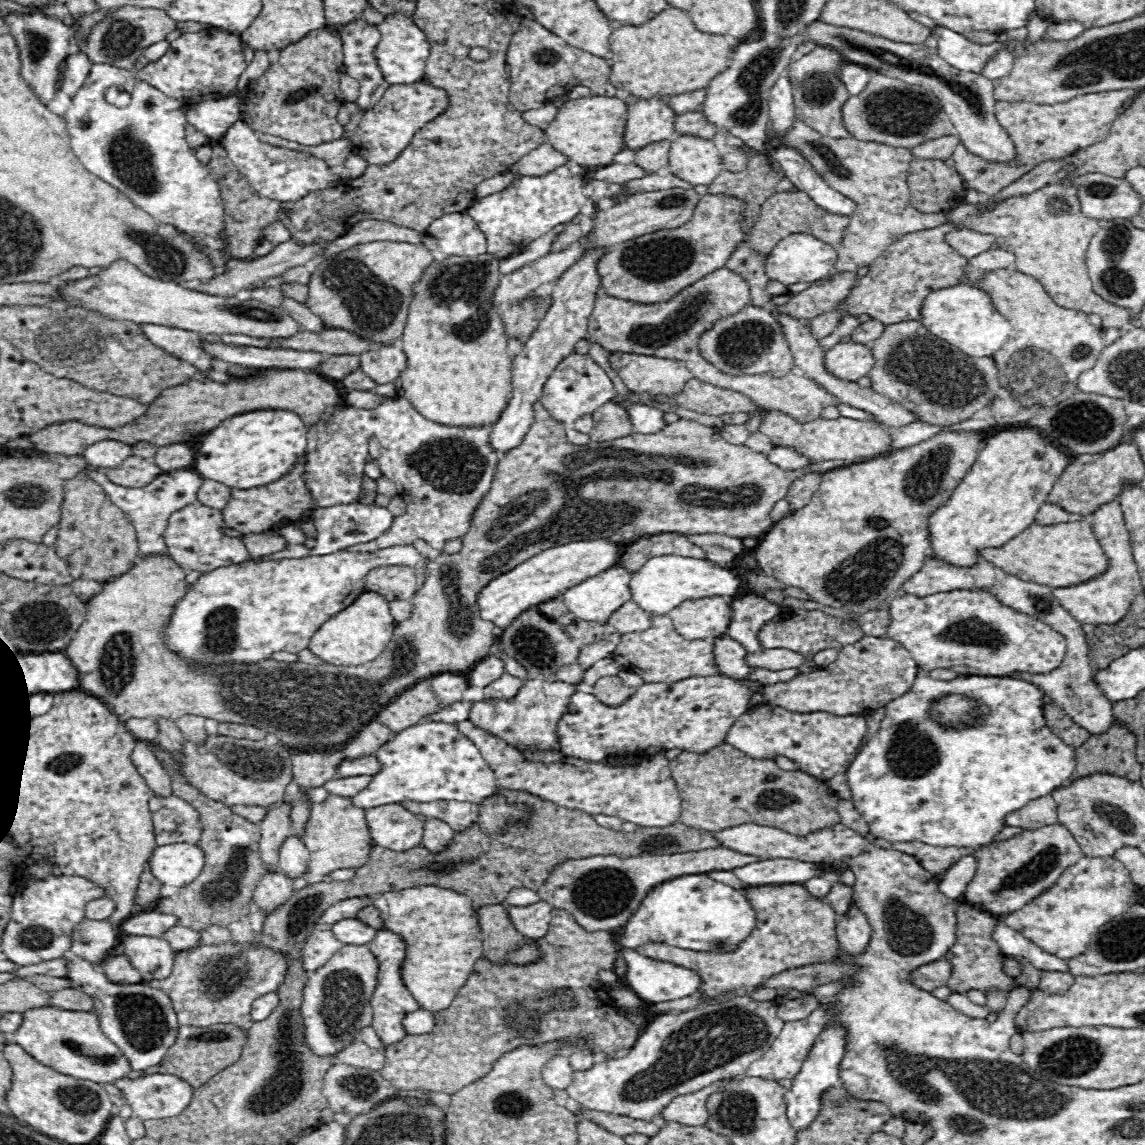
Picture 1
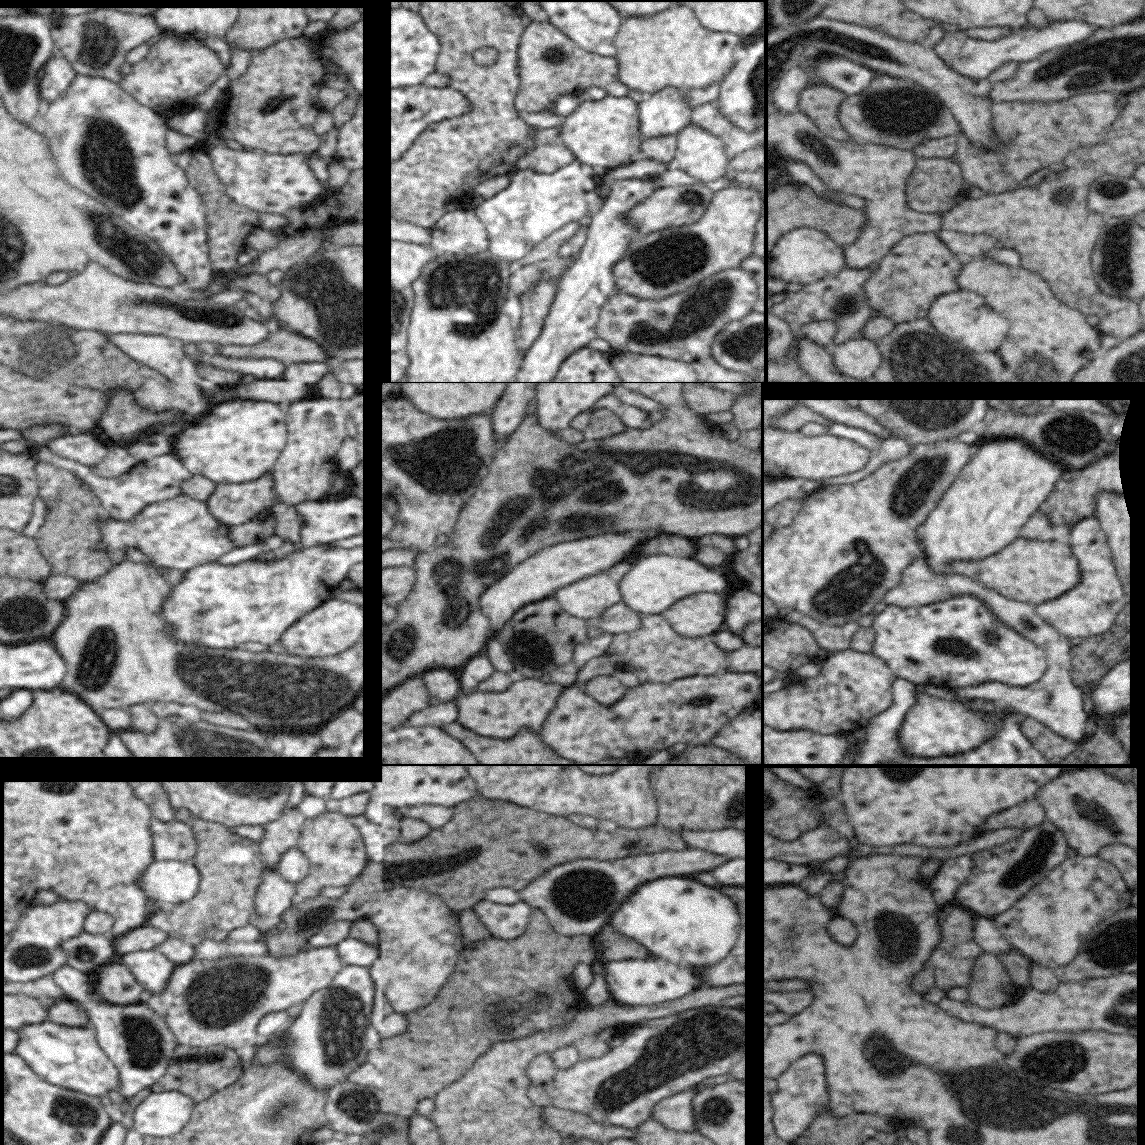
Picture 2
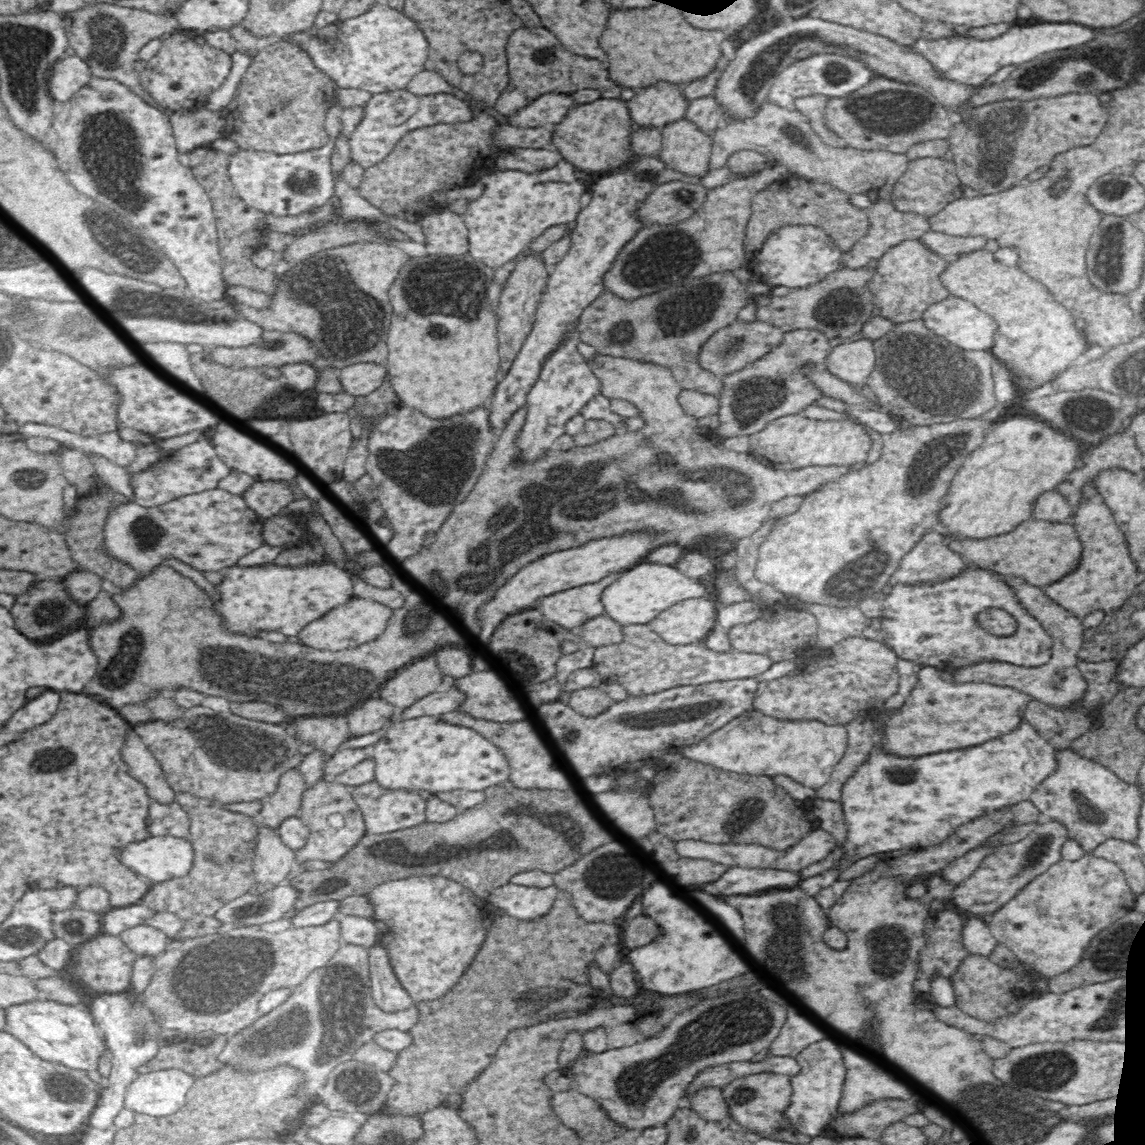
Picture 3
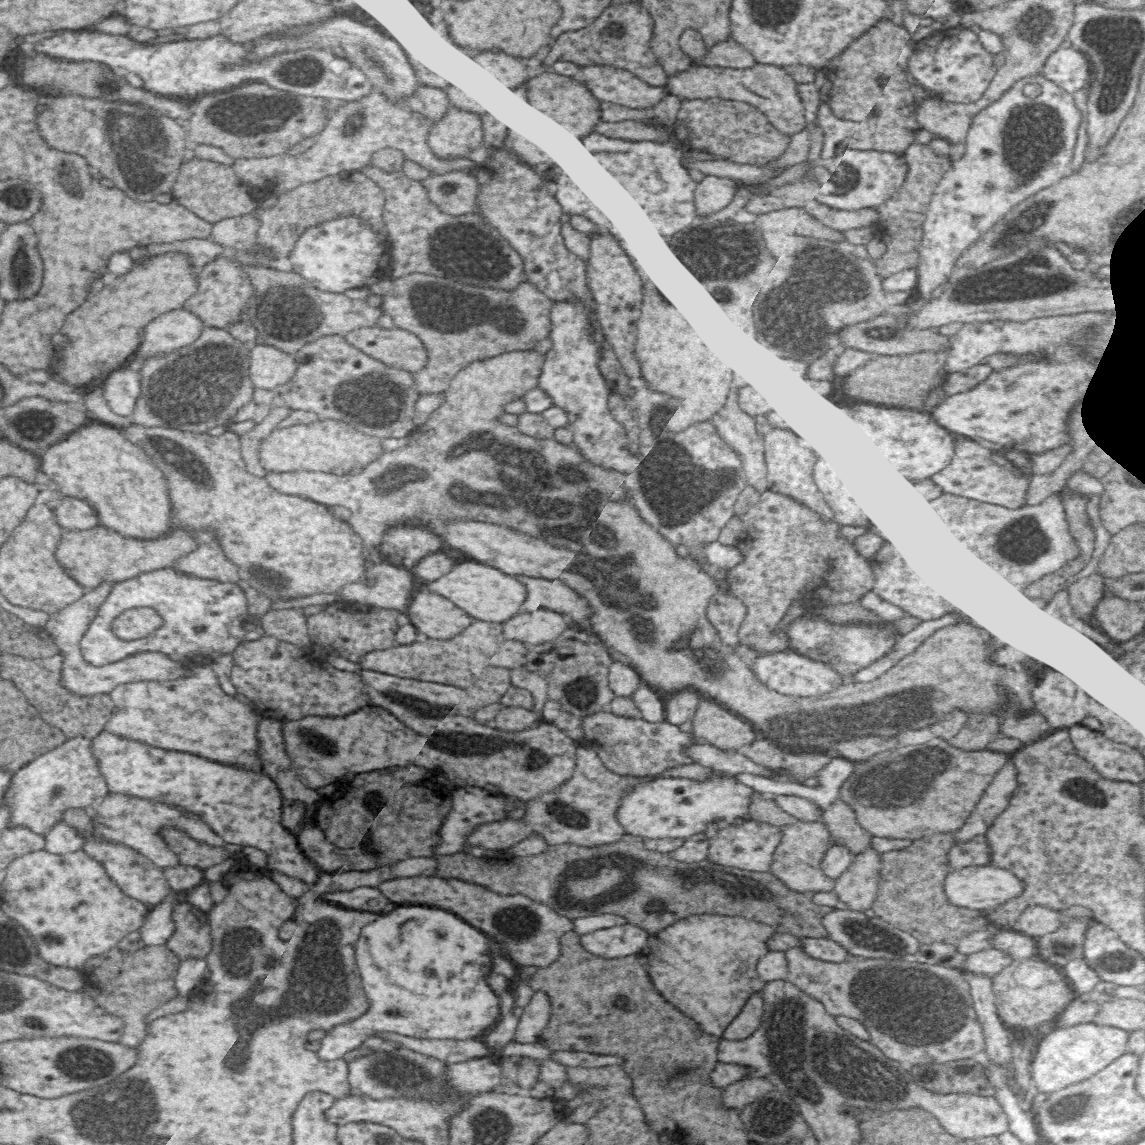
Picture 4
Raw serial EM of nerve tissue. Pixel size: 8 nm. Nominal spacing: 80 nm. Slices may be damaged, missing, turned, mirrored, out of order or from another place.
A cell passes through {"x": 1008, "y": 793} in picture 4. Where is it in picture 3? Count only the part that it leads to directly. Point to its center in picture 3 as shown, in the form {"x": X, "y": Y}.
{"x": 140, "y": 760}

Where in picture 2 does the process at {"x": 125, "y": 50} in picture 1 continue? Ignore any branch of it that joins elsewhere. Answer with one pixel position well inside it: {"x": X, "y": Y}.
{"x": 96, "y": 44}

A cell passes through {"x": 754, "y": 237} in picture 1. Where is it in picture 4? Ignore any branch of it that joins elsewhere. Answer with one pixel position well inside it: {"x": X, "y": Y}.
{"x": 348, "y": 194}

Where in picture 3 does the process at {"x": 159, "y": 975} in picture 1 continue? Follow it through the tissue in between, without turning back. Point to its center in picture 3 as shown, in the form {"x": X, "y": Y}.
{"x": 146, "y": 941}

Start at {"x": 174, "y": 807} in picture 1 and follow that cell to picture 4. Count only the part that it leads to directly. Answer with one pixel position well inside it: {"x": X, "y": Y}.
{"x": 972, "y": 854}

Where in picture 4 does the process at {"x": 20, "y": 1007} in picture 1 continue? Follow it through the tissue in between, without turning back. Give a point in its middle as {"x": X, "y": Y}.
{"x": 1131, "y": 1015}

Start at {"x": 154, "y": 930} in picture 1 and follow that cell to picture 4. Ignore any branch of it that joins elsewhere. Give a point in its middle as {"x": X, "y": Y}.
{"x": 1018, "y": 947}

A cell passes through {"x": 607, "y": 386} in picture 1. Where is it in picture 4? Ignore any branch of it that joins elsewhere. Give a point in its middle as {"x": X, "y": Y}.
{"x": 568, "y": 374}

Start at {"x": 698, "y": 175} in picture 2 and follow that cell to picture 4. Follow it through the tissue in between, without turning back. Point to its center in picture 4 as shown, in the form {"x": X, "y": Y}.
{"x": 457, "y": 134}

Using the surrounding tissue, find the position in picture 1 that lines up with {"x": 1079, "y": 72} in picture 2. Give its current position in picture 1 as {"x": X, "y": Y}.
{"x": 1075, "y": 72}

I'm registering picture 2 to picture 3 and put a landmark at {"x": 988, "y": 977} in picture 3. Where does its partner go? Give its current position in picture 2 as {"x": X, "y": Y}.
{"x": 991, "y": 969}

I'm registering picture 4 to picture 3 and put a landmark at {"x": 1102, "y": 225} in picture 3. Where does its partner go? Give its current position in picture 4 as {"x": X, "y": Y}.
{"x": 28, "y": 235}

